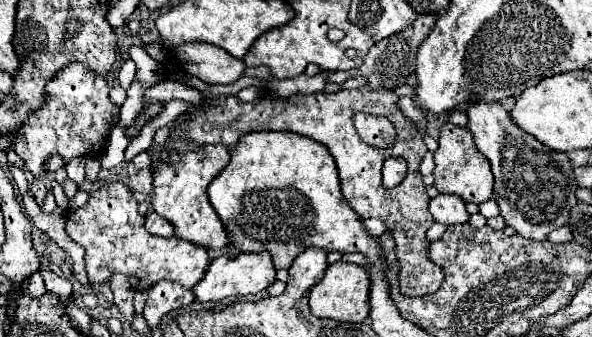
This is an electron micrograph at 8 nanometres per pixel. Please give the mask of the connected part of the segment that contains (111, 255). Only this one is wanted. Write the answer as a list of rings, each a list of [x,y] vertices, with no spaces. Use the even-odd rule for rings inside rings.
[[[106,183],[90,195],[84,207],[70,211],[66,233],[86,249],[86,273],[94,283],[104,283],[112,273],[120,271],[128,277],[134,291],[146,291],[162,279],[180,281],[184,287],[192,289],[210,265],[208,251],[200,245],[178,237],[164,239],[150,235],[144,229],[144,215],[138,213],[138,201],[122,183]]]

